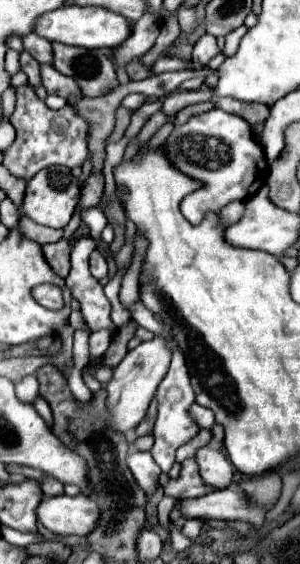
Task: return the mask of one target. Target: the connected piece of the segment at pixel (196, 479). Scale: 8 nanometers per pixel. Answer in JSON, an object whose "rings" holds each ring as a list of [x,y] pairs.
{"rings":[[[188,458],[182,462],[182,470],[178,478],[170,478],[168,484],[162,486],[166,496],[172,496],[176,500],[186,500],[186,498],[200,498],[206,496],[210,492],[214,492],[212,486],[208,486],[200,472],[198,472],[198,464],[194,458]]]}

